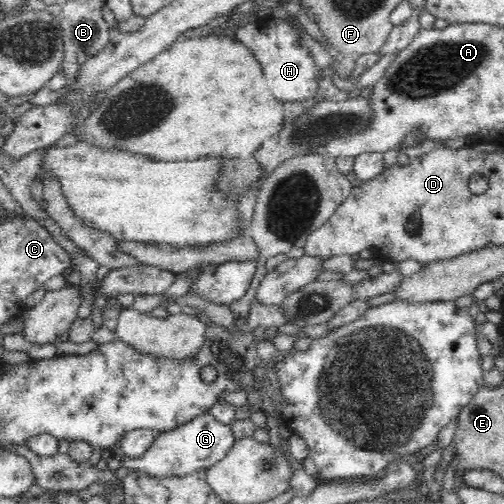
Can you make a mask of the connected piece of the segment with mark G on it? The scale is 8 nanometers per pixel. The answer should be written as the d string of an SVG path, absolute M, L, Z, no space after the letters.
M208 412L170 432L162 432L141 457L128 458L123 455L120 458L120 465L129 470L143 471L155 478L184 478L202 470L207 472L208 468L222 462L226 454L234 448L236 440L232 426L218 422Z

